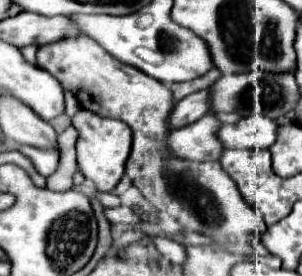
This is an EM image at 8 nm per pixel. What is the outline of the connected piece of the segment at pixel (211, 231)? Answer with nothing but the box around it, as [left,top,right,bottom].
[36,36,266,238]

